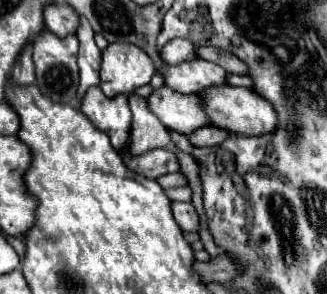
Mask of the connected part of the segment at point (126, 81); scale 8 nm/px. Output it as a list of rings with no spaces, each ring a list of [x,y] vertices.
[[[116,42],[102,52],[100,88],[108,98],[116,94],[132,94],[136,88],[150,84],[156,74],[152,58],[138,46]]]

